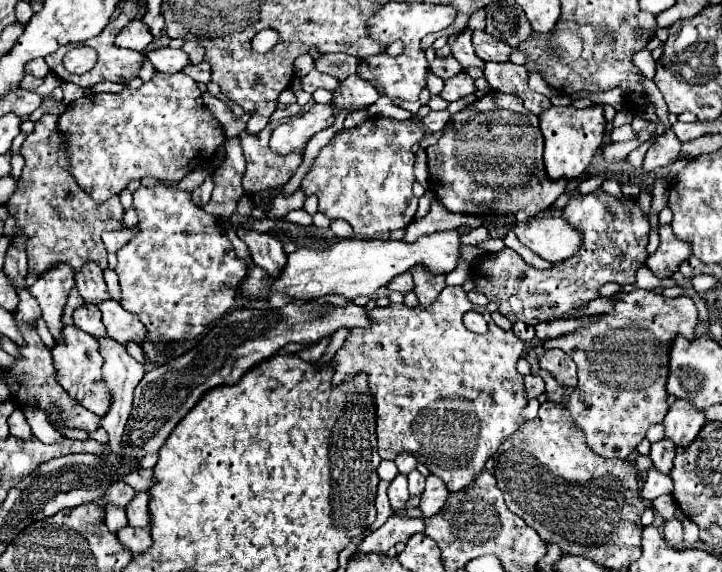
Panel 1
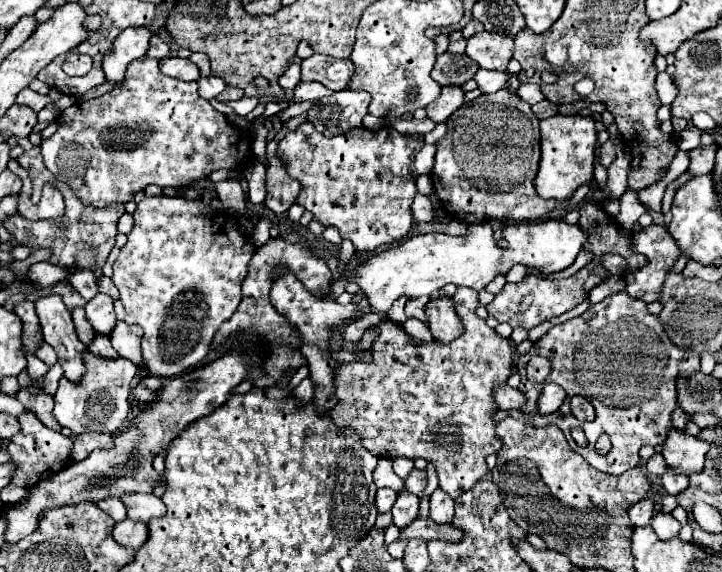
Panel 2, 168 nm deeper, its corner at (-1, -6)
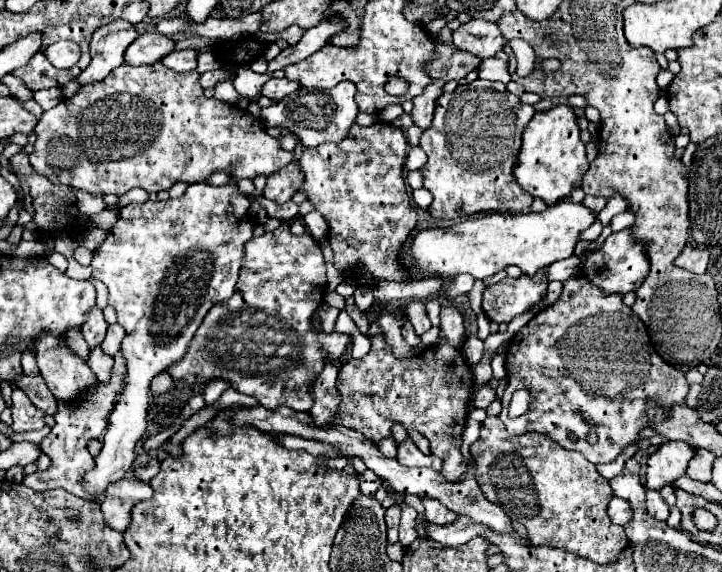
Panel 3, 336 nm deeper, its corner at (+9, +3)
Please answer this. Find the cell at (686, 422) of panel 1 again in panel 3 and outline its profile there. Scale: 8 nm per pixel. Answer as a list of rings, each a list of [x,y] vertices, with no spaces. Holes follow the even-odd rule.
[[[665,442],[649,458],[647,468],[647,488],[659,490],[671,484],[675,478],[683,476],[689,460],[695,456],[695,448],[687,442]]]

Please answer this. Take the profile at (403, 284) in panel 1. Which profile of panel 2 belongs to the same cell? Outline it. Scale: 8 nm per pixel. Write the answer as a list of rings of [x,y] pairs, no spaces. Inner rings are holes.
[[[419,297],[419,299],[409,299],[405,305],[405,315],[407,317],[415,317],[421,319],[423,323],[427,323],[427,315],[425,315],[425,307],[431,301],[431,297]]]

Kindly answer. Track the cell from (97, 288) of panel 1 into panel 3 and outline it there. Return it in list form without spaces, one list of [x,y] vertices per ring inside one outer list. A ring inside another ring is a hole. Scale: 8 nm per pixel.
[[[93,306],[89,312],[87,312],[87,320],[85,324],[81,326],[81,332],[89,344],[89,348],[95,348],[103,342],[105,338],[105,332],[107,332],[107,322],[103,318],[103,310]]]

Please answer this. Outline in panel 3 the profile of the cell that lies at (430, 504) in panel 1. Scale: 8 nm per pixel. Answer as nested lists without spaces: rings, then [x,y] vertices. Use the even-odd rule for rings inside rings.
[[[425,496],[423,498],[423,506],[425,506],[425,518],[433,524],[449,524],[457,518],[457,514],[453,514],[451,510],[447,510],[445,506],[441,506],[441,502],[437,502],[435,498]]]

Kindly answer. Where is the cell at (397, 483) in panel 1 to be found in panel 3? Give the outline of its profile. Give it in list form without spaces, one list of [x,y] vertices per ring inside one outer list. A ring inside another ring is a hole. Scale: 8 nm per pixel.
[[[393,504],[391,508],[387,508],[387,514],[385,514],[385,522],[387,522],[387,532],[389,532],[389,544],[397,542],[399,518],[401,518],[401,506],[399,506],[399,504]]]

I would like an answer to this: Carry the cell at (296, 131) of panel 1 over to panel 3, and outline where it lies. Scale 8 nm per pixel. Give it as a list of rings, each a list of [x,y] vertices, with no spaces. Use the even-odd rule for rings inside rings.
[[[375,122],[373,126],[369,128],[361,128],[359,124],[353,124],[347,138],[341,140],[339,144],[321,144],[317,148],[305,148],[303,146],[303,154],[299,158],[299,166],[301,166],[301,172],[305,174],[305,182],[301,186],[301,192],[307,194],[307,200],[313,204],[315,210],[319,210],[323,214],[323,218],[327,220],[329,224],[329,244],[333,248],[333,254],[335,254],[335,266],[341,270],[341,272],[353,272],[357,268],[357,262],[363,264],[363,268],[375,278],[375,280],[395,280],[395,282],[403,282],[407,280],[407,272],[397,264],[397,254],[399,254],[399,248],[403,244],[403,240],[409,236],[409,232],[415,228],[417,224],[417,212],[409,200],[409,194],[407,194],[407,186],[405,186],[405,180],[403,180],[403,162],[405,162],[405,156],[407,156],[407,140],[405,140],[405,134],[401,128],[395,128],[387,122]]]

